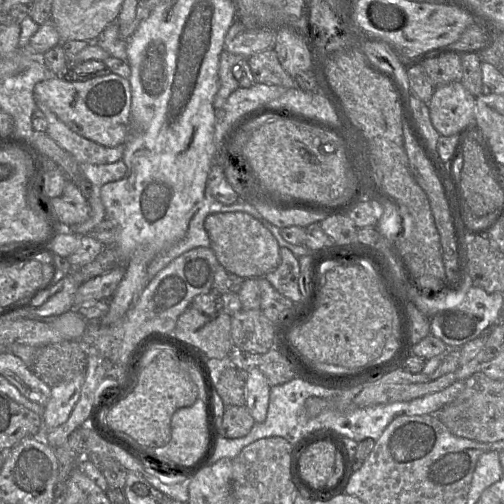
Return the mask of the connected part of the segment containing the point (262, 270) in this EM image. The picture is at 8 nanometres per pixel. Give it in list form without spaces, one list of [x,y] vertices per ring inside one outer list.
[[[245,212],[214,213],[206,217],[204,228],[220,265],[246,278],[258,278],[275,270],[280,262],[280,247],[272,233],[260,221]]]

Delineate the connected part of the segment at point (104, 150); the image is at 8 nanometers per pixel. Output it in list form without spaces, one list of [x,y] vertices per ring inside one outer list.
[[[42,102],[37,103],[45,115],[48,127],[46,133],[64,150],[71,153],[80,164],[107,164],[122,159],[125,145],[105,147],[80,136],[66,126]]]

